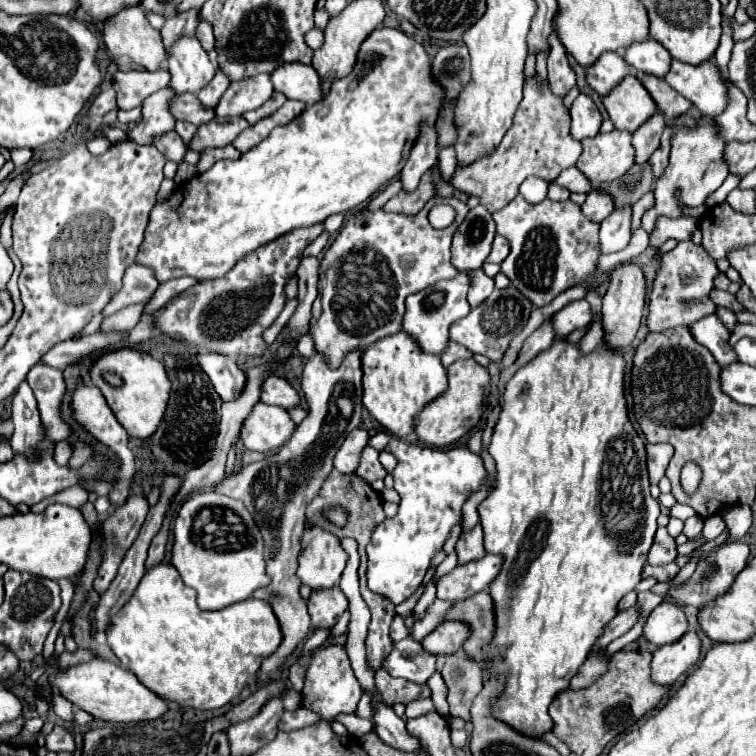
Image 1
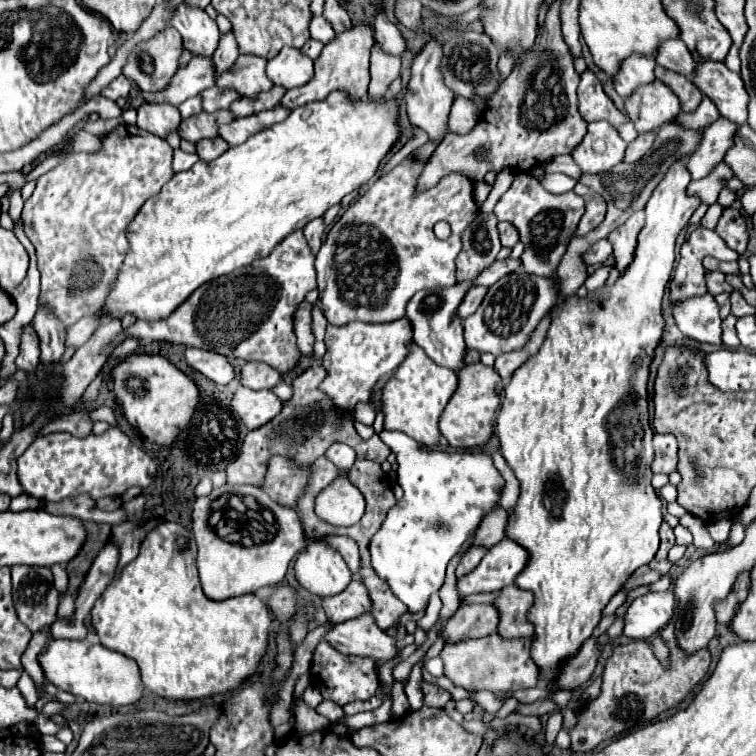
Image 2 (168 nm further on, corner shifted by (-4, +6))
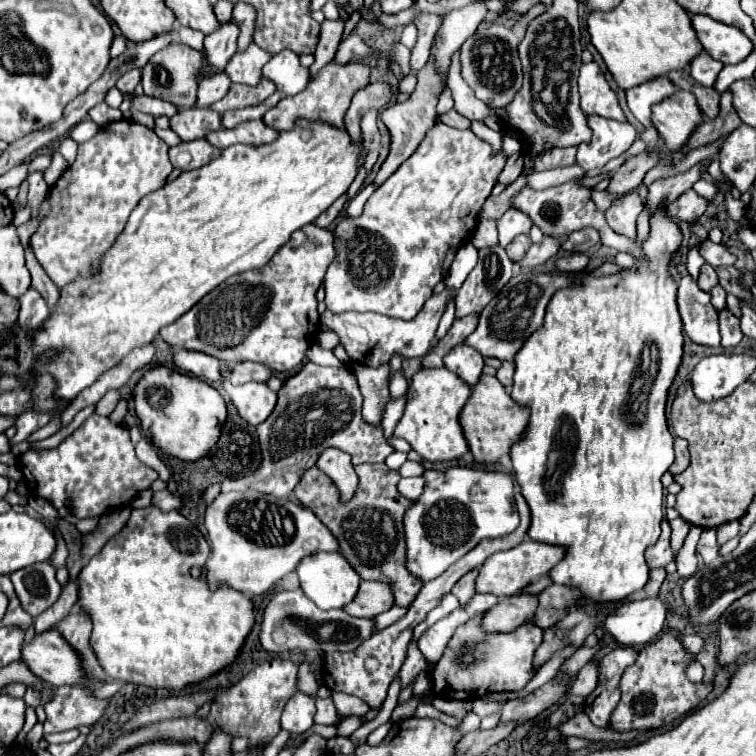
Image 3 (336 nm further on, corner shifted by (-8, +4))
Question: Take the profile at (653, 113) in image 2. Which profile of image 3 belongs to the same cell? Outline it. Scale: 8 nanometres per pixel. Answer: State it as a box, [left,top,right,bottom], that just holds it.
[653,90,705,152]

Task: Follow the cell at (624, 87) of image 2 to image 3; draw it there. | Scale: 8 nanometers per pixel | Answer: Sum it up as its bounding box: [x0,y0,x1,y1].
[627,78,675,128]

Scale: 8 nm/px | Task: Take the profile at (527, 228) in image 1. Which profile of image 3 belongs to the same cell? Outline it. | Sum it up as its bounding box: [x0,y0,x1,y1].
[513,178,605,234]

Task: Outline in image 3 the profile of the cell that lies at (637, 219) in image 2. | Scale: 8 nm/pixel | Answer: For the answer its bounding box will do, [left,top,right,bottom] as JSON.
[605,192,641,238]

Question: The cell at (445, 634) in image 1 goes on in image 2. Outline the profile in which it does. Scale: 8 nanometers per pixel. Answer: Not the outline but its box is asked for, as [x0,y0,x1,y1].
[443,604,497,644]

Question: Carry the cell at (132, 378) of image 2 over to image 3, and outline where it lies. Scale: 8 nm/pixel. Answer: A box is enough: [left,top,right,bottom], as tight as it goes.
[135,366,227,462]

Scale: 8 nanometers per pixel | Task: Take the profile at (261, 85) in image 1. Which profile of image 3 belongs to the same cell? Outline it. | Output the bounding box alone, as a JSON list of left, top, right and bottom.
[225,42,269,86]

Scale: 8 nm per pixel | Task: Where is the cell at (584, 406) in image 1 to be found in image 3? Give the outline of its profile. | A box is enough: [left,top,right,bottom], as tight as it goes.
[511,210,683,602]

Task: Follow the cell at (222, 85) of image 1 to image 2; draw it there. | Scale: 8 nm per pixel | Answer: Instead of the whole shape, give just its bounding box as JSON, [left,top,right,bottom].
[213,32,239,76]

